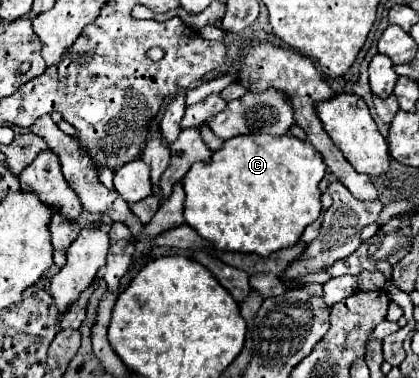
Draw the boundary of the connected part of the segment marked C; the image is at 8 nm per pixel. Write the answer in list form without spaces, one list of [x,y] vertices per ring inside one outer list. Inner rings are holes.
[[[247,134],[225,140],[213,154],[211,164],[195,164],[183,178],[185,190],[185,222],[199,232],[205,240],[211,240],[219,250],[253,252],[269,256],[281,248],[295,246],[303,230],[315,222],[321,214],[321,190],[319,182],[325,176],[325,162],[311,142],[295,136],[271,136],[271,134]]]

